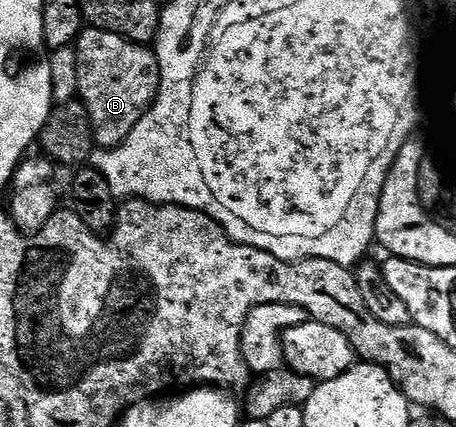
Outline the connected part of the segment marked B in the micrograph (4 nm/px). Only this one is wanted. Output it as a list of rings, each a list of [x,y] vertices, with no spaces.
[[[82,29],[75,43],[77,54],[77,94],[84,104],[93,129],[93,141],[101,148],[114,148],[135,128],[157,96],[160,73],[156,56],[148,45],[128,42],[111,32]]]

